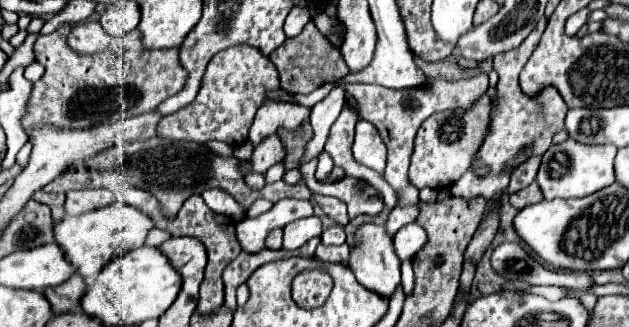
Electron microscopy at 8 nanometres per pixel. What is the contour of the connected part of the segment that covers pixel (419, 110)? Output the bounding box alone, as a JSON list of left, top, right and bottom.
[346,75,488,205]

